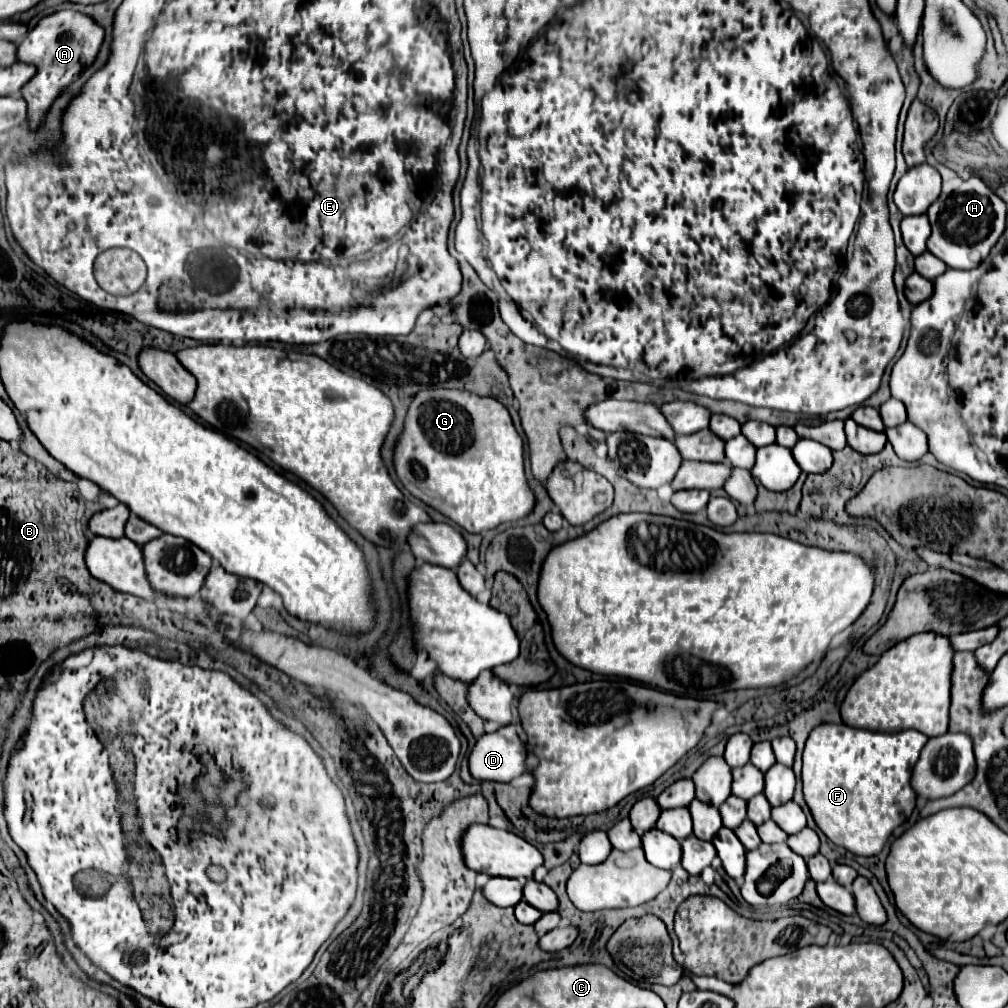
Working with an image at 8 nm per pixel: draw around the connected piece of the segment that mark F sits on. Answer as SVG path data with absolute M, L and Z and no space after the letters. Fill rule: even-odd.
M826 723L812 729L804 747L802 783L804 799L812 811L812 817L820 831L836 845L852 851L854 855L870 857L878 855L892 831L902 825L916 807L916 791L910 785L912 769L918 761L920 749L926 745L928 737L920 731L906 729L896 733L878 733L868 729L854 729L844 723Z

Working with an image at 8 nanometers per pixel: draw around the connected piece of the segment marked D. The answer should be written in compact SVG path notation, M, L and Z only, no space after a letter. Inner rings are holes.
M514 725L482 735L470 753L470 773L480 781L510 783L526 771L526 747Z

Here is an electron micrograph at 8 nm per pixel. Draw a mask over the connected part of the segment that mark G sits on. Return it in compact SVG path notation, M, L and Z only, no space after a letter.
M456 389L420 391L406 415L404 433L394 453L396 475L402 485L420 501L434 507L450 521L468 533L496 529L502 523L512 523L528 517L534 511L536 497L528 485L524 471L524 443L512 425L508 409L492 397L478 397Z

